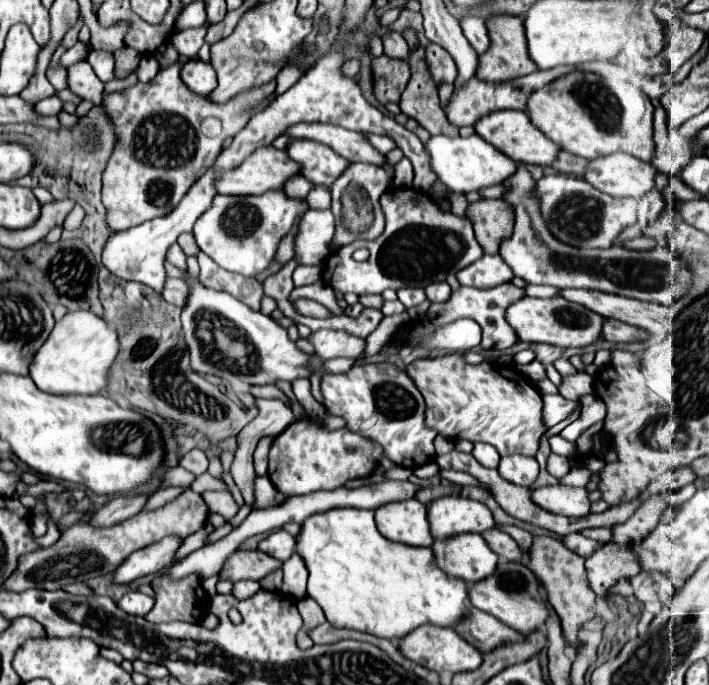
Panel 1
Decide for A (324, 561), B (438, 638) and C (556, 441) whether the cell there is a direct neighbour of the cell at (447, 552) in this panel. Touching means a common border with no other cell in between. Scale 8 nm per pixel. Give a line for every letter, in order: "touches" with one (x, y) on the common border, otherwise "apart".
A: touches (447, 572)
B: apart
C: apart

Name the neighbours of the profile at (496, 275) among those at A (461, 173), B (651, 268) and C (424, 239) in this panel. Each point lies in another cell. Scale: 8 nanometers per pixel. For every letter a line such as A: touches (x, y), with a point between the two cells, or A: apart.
A: apart
B: touches (506, 262)
C: touches (469, 264)

